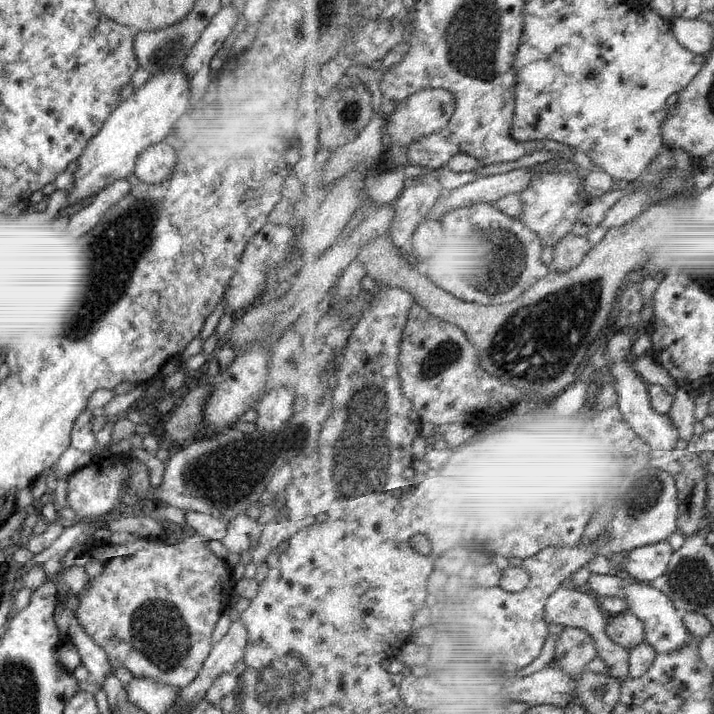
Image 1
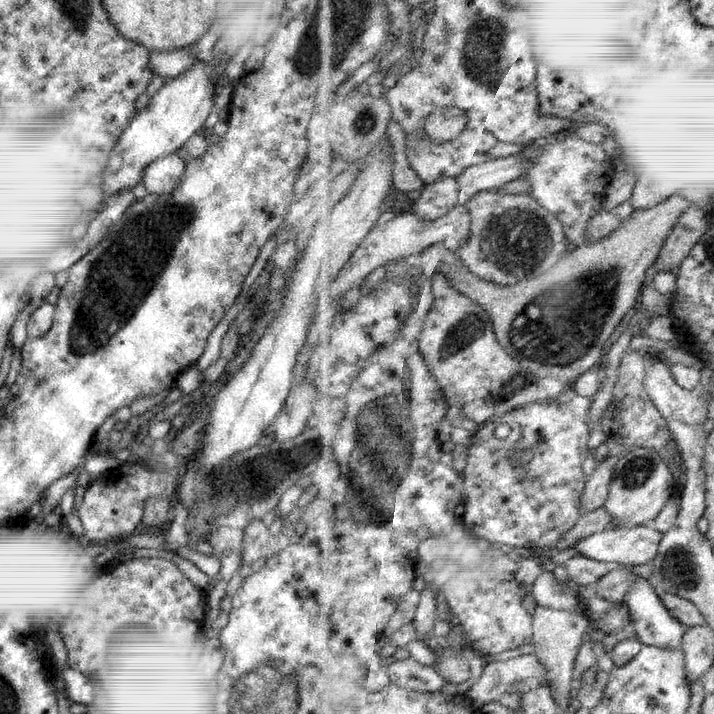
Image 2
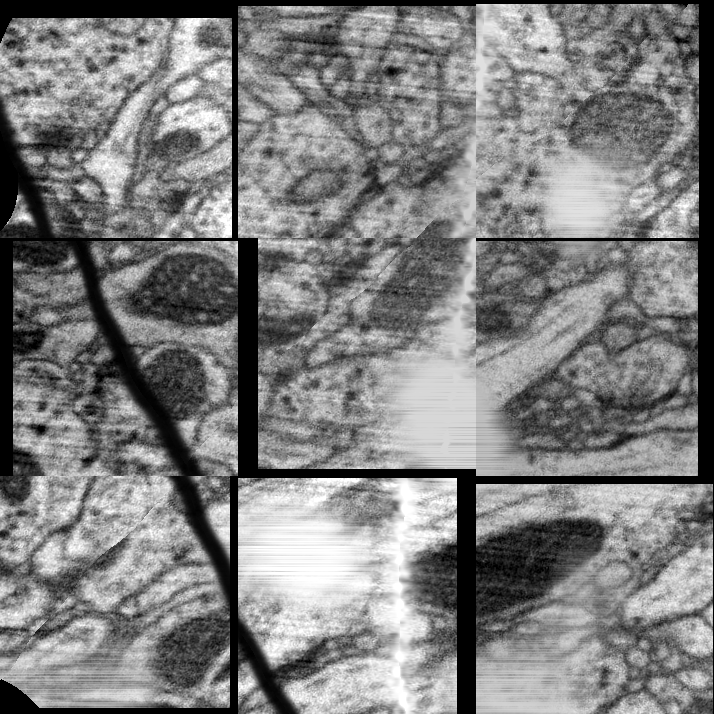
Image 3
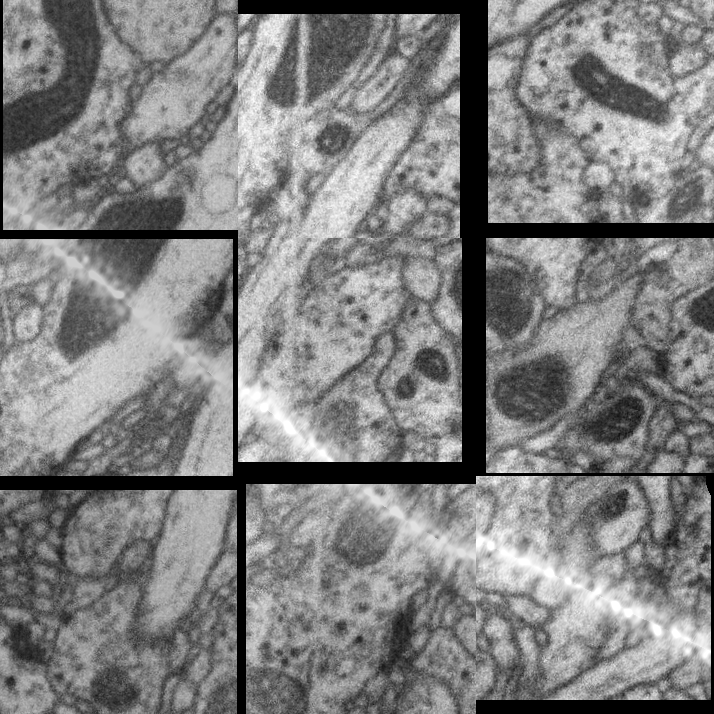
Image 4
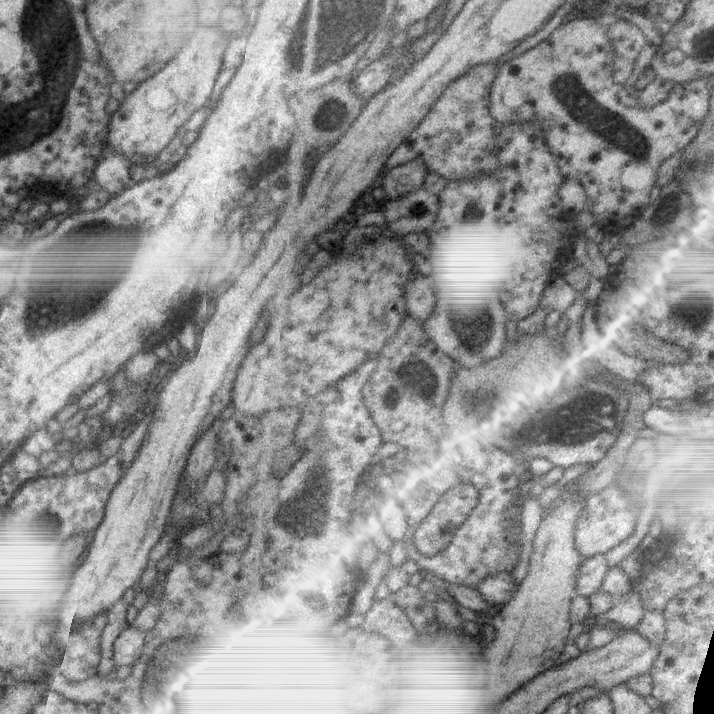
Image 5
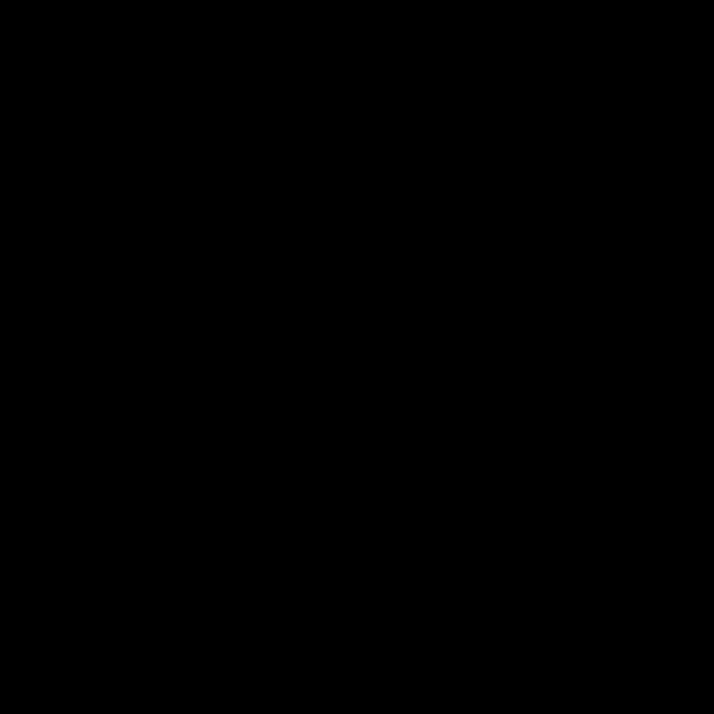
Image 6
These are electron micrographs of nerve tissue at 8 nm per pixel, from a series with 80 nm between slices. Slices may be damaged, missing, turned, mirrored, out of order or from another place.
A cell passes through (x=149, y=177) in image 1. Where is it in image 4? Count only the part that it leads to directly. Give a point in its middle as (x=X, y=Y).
(x=145, y=164)

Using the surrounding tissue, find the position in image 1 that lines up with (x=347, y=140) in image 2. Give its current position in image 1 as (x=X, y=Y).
(x=333, y=125)

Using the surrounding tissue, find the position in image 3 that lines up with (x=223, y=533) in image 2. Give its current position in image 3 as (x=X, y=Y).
(x=567, y=287)

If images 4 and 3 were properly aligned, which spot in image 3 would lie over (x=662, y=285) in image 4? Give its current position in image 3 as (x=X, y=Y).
(x=75, y=292)

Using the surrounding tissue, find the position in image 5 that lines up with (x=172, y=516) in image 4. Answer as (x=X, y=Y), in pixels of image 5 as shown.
(x=116, y=503)

